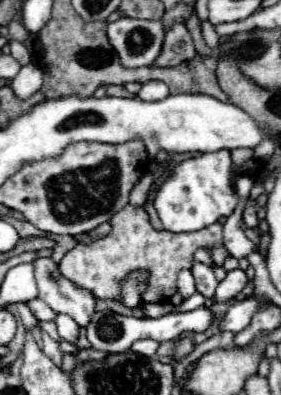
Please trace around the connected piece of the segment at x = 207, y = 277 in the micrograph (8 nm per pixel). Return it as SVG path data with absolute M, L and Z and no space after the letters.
M196 261L194 267L192 267L192 275L196 279L196 291L202 293L206 299L210 299L214 295L216 287L218 287L218 281L212 273L212 267L206 267L206 265Z

